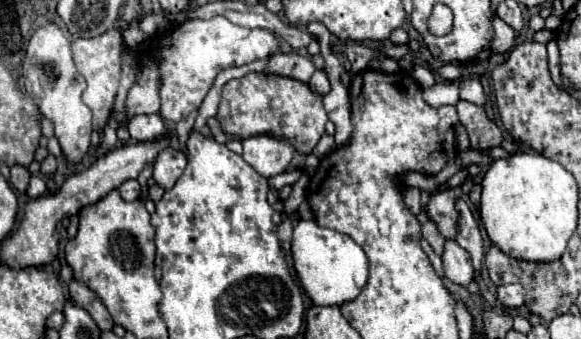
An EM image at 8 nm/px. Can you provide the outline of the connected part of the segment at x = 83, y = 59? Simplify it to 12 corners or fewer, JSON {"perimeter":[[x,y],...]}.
{"perimeter":[[122,32],[72,40],[82,100],[104,130],[122,70]]}

